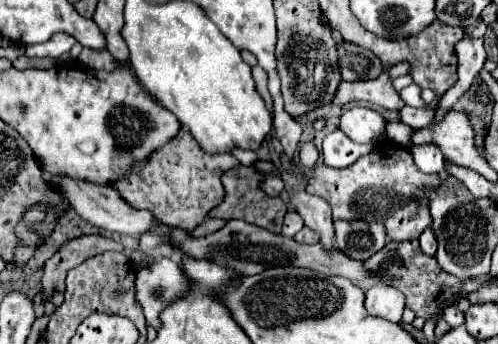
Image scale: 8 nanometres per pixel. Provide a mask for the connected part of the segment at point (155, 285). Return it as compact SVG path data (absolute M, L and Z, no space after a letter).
M170 258L154 260L148 268L136 270L136 300L144 308L146 322L154 328L160 326L158 314L174 298L182 296L190 288L188 278L184 276L180 264Z

